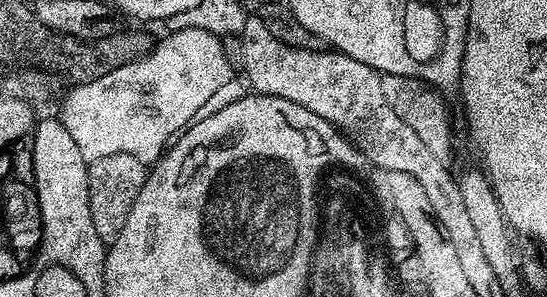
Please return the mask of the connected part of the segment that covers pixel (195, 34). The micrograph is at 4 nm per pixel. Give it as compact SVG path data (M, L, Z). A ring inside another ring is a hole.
M202 29L166 32L164 36L146 57L103 75L103 79L68 90L59 120L75 138L85 161L92 163L107 155L135 155L139 163L152 166L170 142L193 124L207 99L231 79L222 38Z

